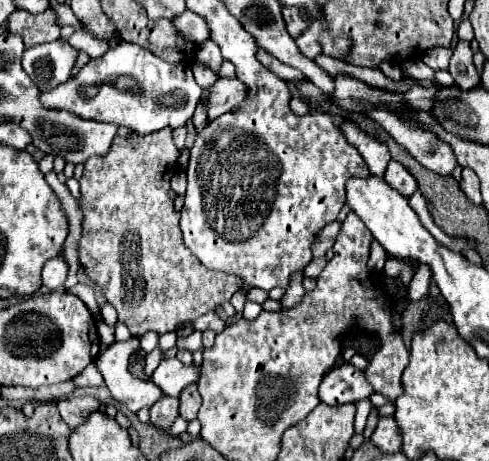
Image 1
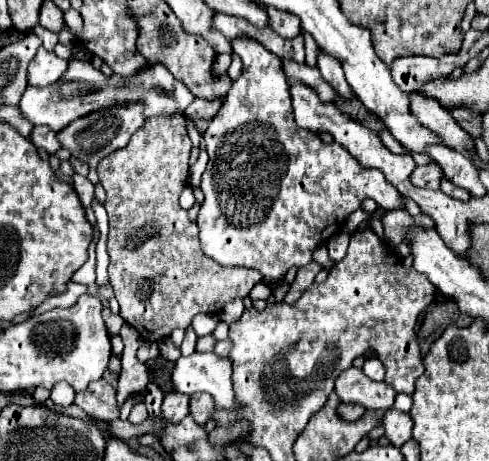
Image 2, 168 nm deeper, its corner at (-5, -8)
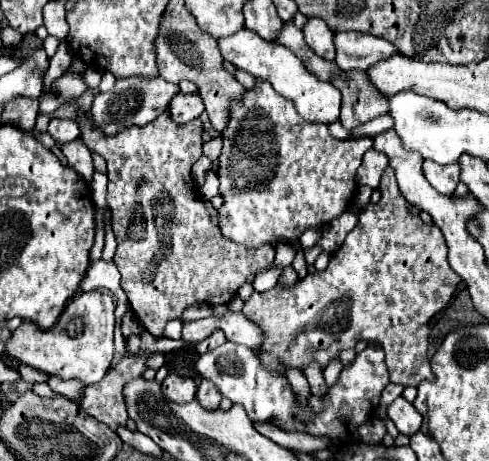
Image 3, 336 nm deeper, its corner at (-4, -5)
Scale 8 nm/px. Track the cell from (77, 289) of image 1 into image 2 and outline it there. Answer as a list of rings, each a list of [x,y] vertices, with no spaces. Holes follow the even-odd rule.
[[[108,306],[104,308],[104,312],[102,312],[102,316],[104,316],[104,320],[106,320],[106,326],[108,326],[108,332],[112,334],[112,336],[116,336],[116,334],[120,334],[120,328],[124,326],[124,320],[118,316],[118,314],[114,314]]]

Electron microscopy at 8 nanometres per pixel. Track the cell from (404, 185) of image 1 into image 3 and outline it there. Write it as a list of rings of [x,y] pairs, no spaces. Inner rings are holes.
[[[433,161],[423,163],[423,175],[429,181],[433,189],[437,189],[443,195],[453,195],[457,183],[459,183],[459,165],[437,165]]]

